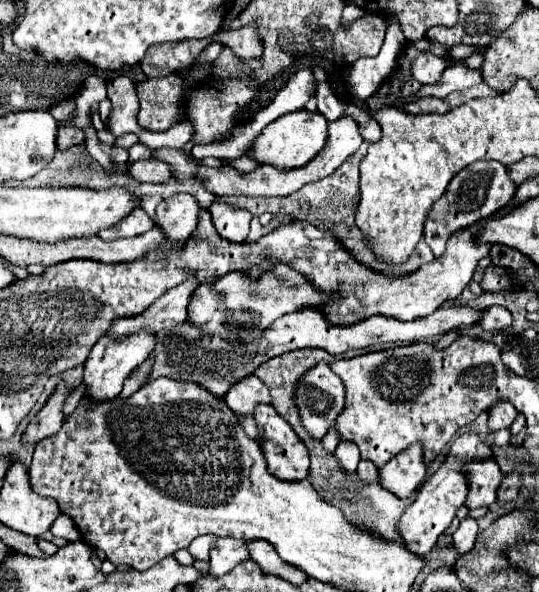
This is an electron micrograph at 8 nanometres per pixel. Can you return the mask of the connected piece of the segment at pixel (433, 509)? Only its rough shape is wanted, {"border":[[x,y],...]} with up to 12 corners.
{"border":[[476,433],[454,439],[398,521],[424,555],[466,503],[464,469],[492,457]]}

